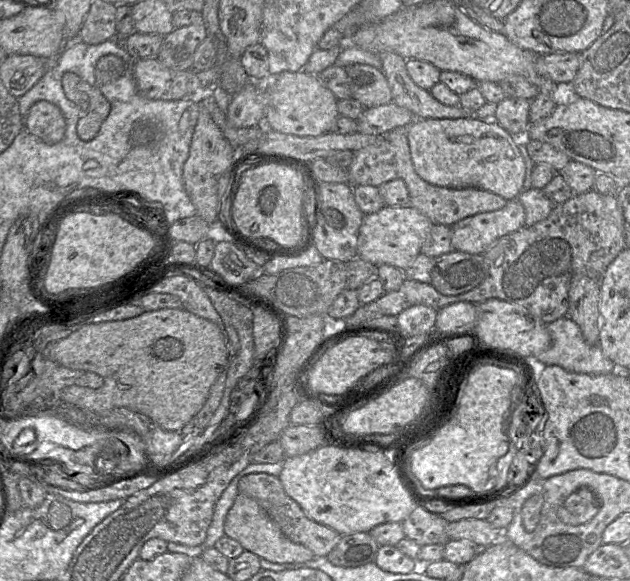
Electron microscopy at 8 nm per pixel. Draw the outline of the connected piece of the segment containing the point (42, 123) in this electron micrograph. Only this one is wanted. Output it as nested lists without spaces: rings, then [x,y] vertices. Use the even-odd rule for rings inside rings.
[[[40,100],[30,107],[24,118],[24,128],[44,143],[53,145],[63,139],[66,122],[58,106]]]

